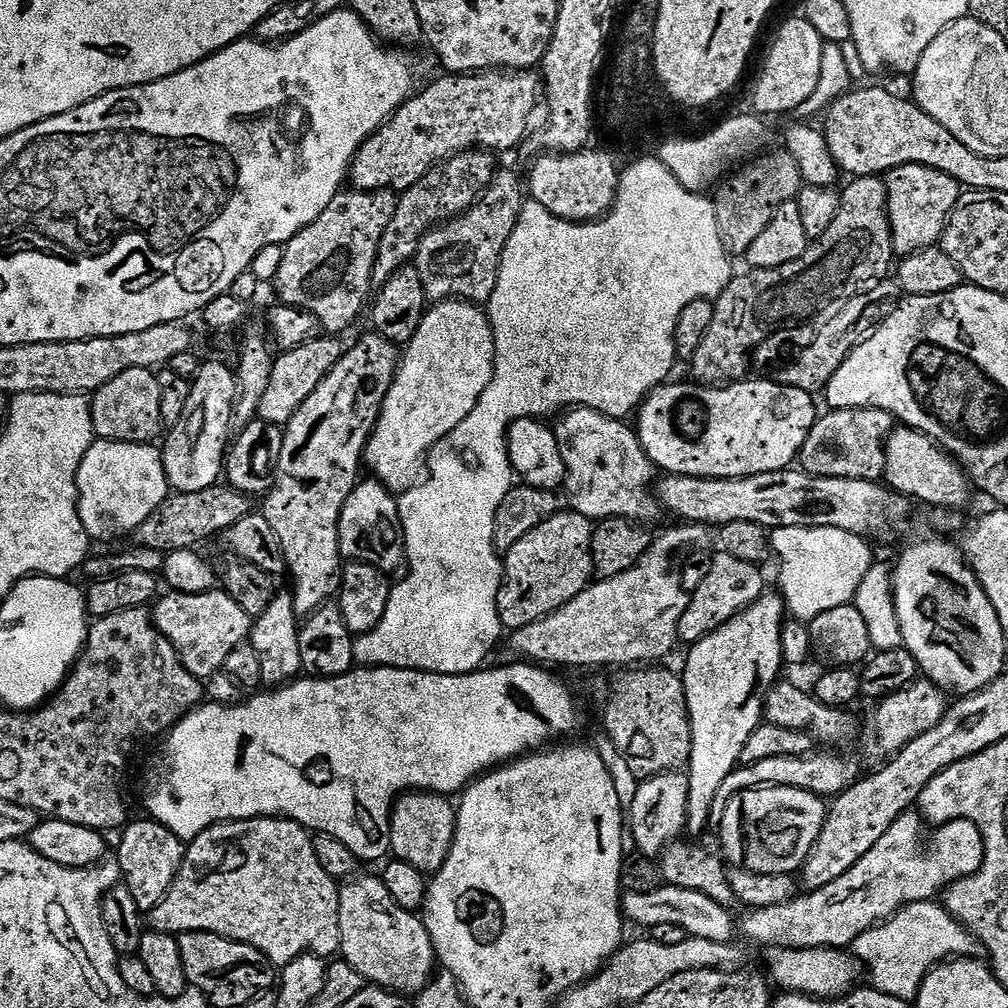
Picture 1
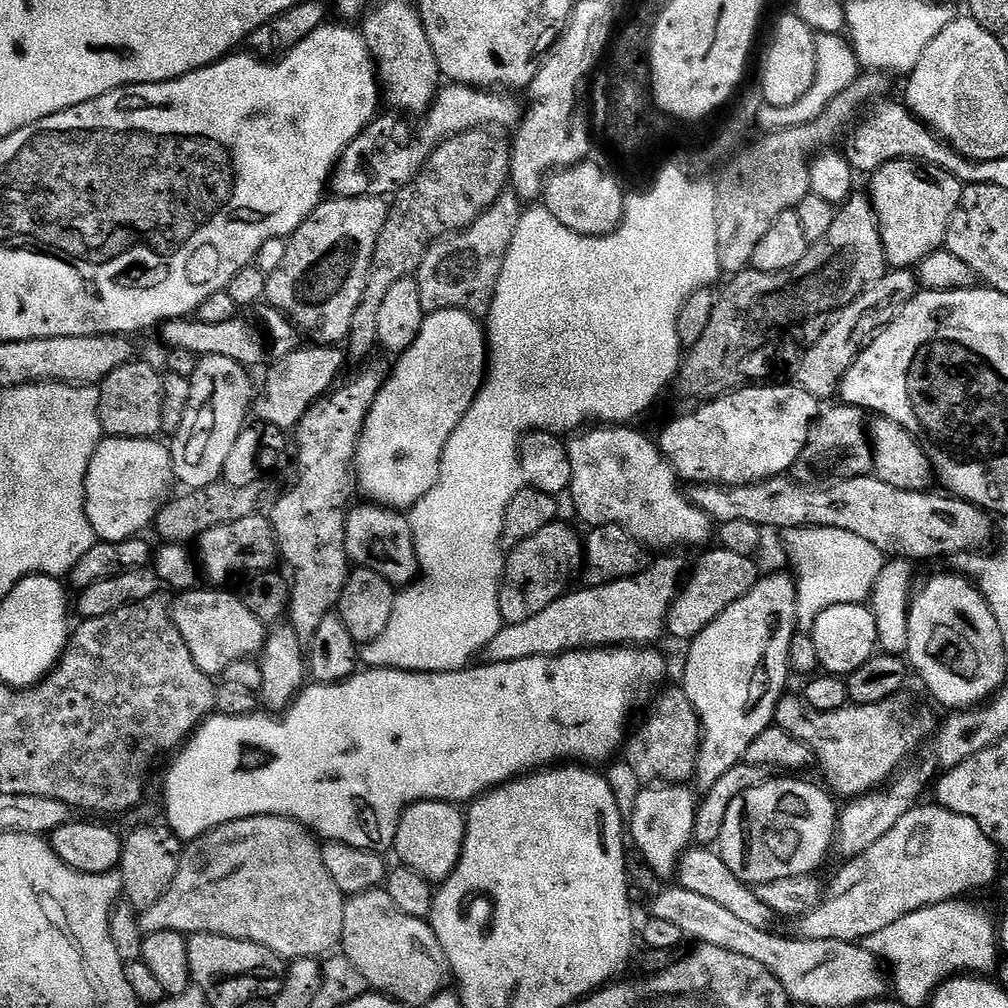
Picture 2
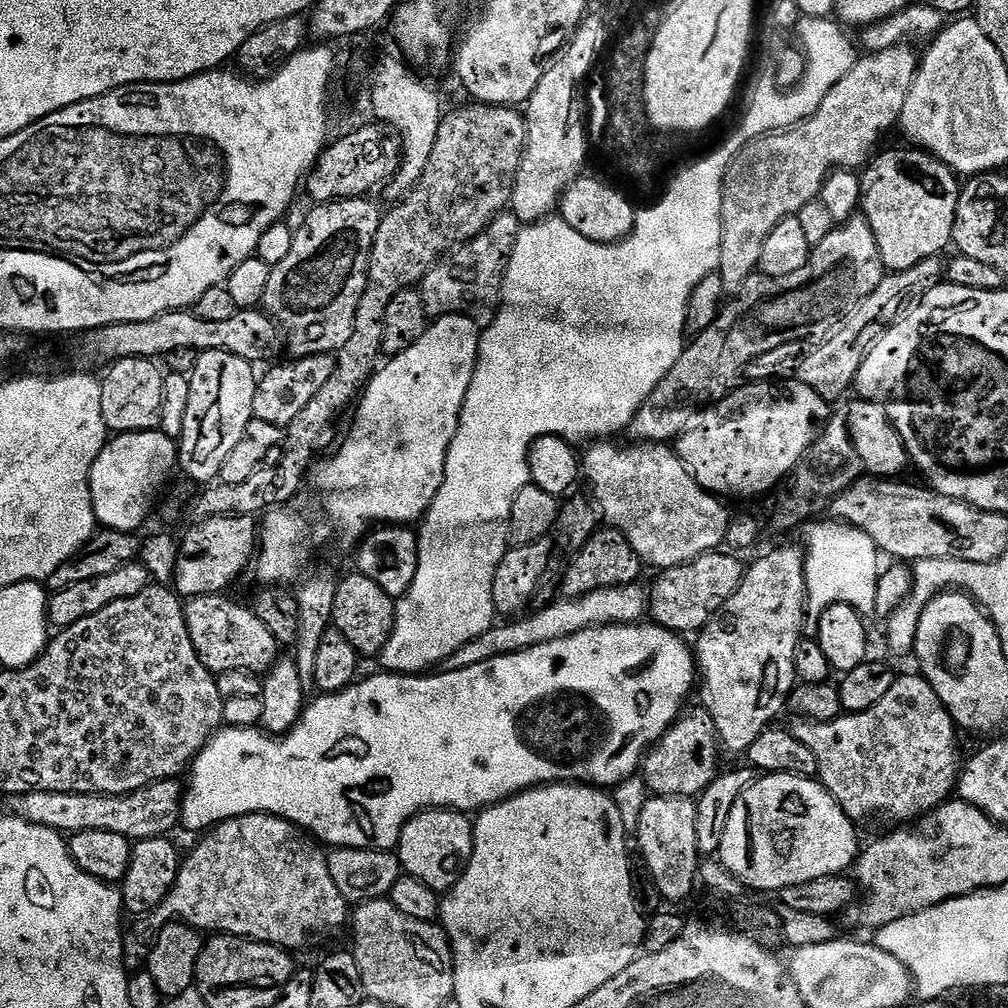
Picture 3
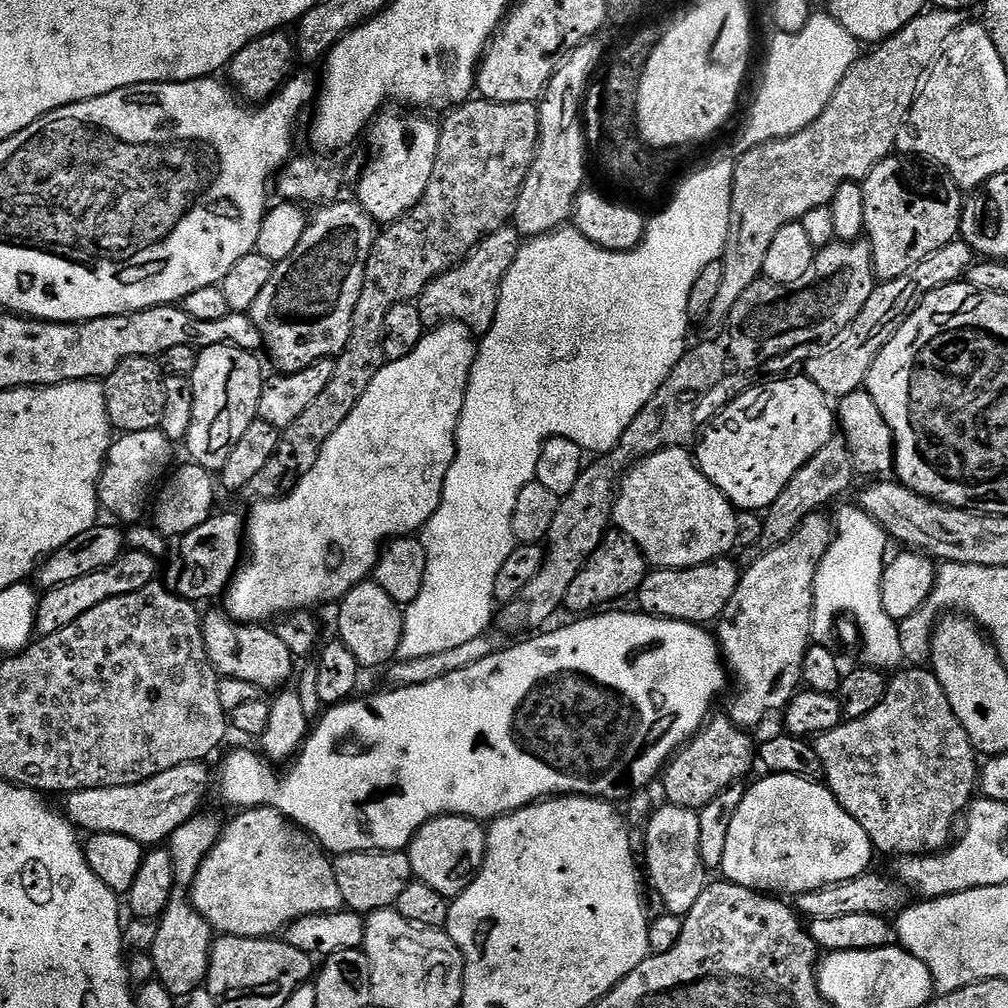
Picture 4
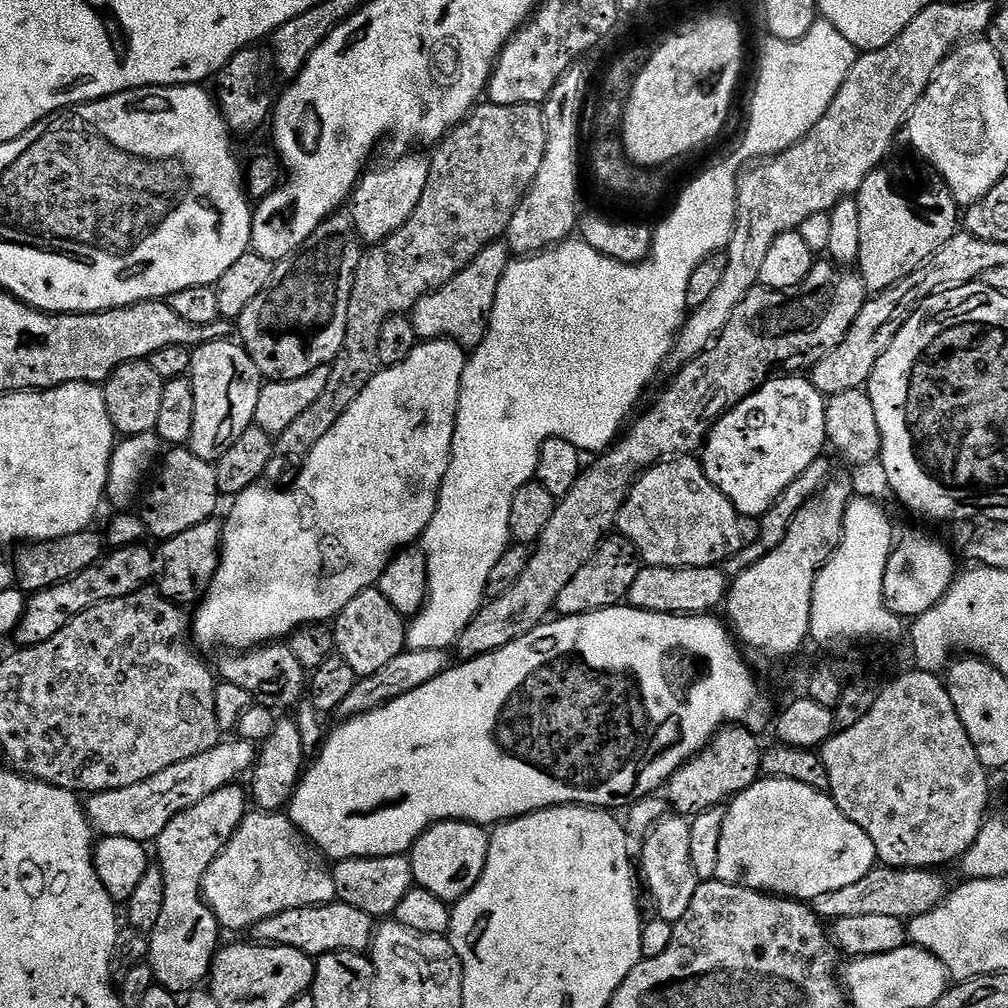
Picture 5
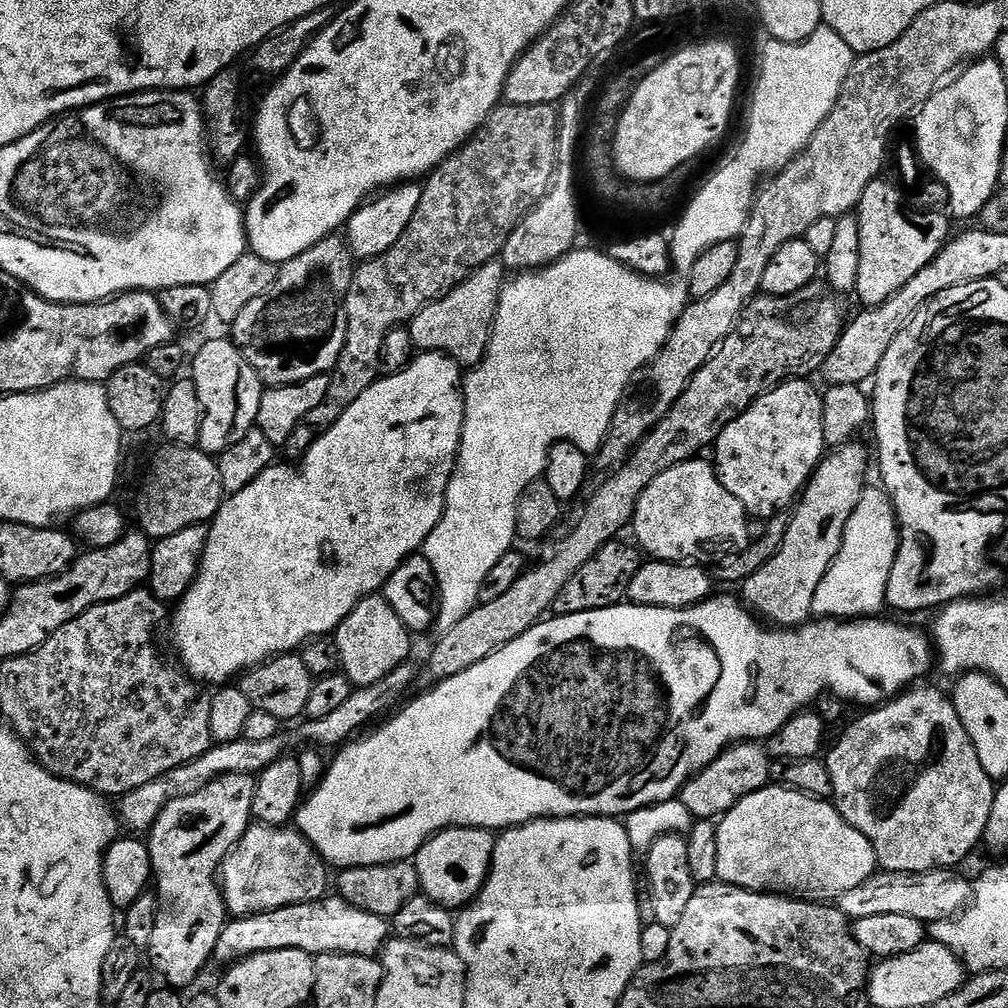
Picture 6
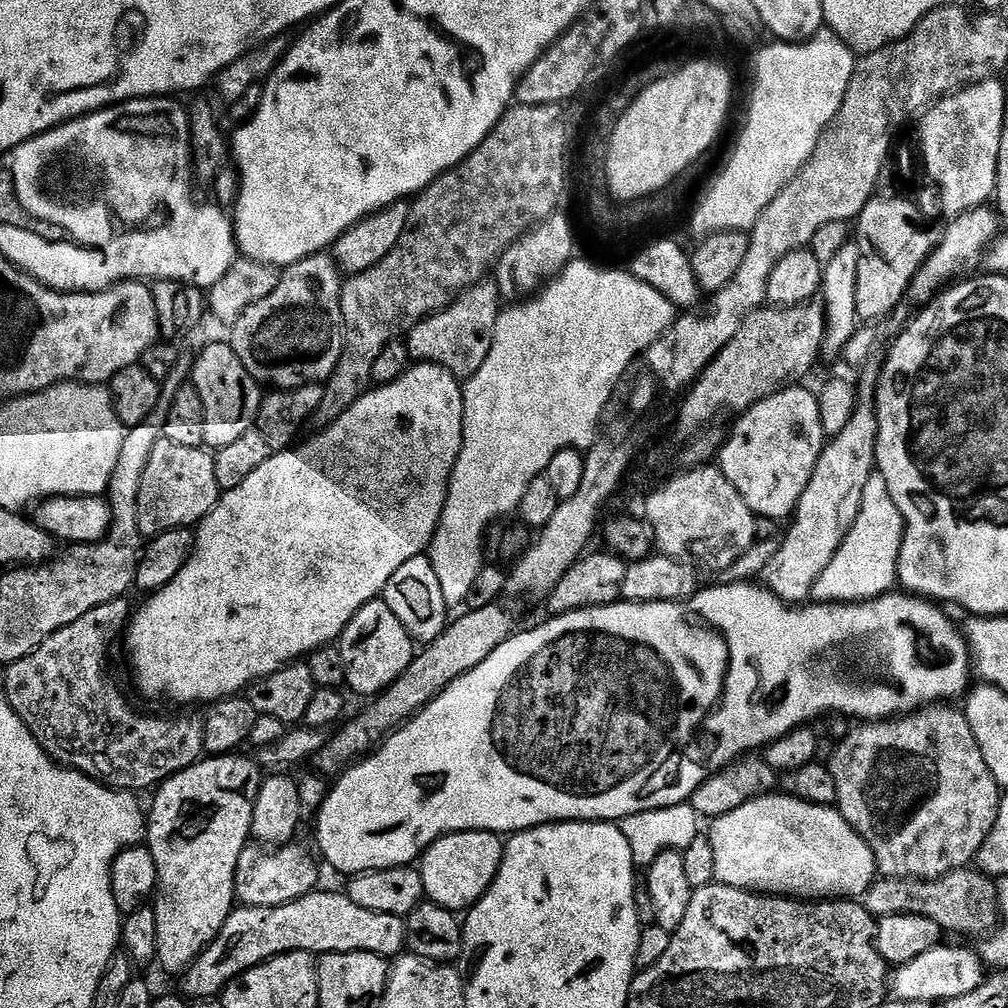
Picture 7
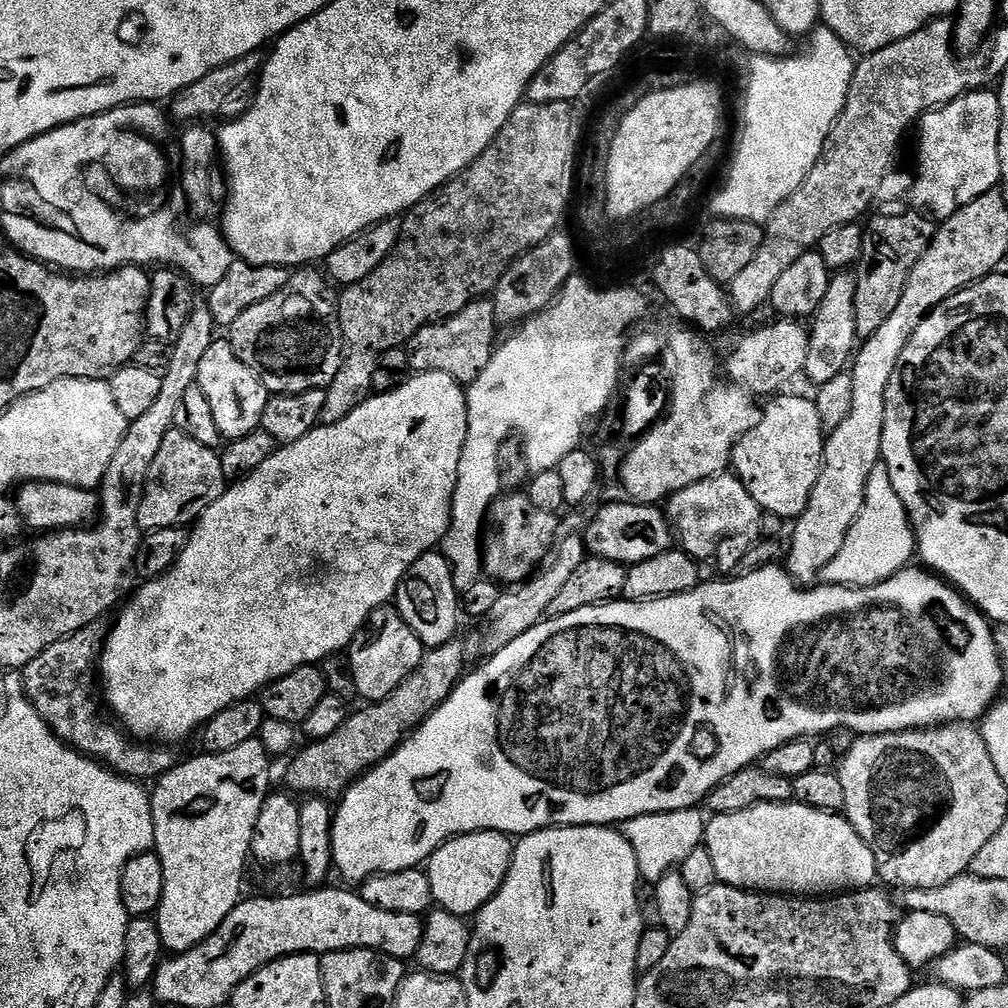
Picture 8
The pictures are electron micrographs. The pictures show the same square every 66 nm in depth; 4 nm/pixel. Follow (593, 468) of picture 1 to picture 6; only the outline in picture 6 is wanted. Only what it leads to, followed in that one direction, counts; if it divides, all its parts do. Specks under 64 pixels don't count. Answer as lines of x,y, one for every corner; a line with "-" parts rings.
697,458
658,474
642,490
630,521
630,532
636,535
635,543
653,560
678,564
687,558
701,566
715,566
746,551
748,520
742,502
716,477
715,467
704,458

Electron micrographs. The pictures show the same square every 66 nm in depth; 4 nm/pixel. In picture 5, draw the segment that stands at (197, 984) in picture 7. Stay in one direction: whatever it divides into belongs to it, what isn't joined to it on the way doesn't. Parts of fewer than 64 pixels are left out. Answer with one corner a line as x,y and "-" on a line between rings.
333,902
320,904
316,908
299,908
274,914
274,918
266,918
256,925
254,935
257,941
297,948
313,958
338,951
364,954
372,947
374,920
362,914
362,910
354,910
354,906

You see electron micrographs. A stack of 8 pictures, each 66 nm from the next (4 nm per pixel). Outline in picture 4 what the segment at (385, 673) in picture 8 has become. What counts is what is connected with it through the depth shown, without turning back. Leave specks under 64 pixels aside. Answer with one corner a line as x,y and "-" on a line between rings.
369,578
351,588
344,595
344,599
339,601
339,608
340,613
336,616
336,628
340,631
339,643
345,644
350,650
350,654
354,654
354,658
358,658
361,669
376,668
379,664
384,663
387,665
396,656
404,633
404,614
401,605
396,604
394,598
390,598
390,594
386,594
386,590
382,590
382,586
376,584
375,579

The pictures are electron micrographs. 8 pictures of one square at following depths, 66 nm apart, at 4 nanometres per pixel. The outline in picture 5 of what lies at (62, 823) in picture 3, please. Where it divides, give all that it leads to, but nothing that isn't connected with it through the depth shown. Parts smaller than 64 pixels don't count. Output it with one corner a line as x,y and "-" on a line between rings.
239,738
225,739
206,750
206,754
174,762
174,766
154,774
154,778
146,778
146,782
109,792
91,793
86,800
88,820
101,837
117,836
154,842
178,814
190,810
195,804
202,802
202,798
210,798
210,794
222,790
227,784
237,783
243,772
244,775
251,773
257,755
257,745
250,741

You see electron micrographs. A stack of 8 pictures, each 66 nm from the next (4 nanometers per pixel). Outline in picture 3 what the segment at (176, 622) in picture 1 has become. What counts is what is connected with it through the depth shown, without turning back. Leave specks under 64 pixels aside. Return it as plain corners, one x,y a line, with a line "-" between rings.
231,595
218,596
193,596
185,603
184,621
190,630
190,642
194,642
194,650
198,650
198,658
207,666
213,674
219,674
226,670
242,670
243,672
255,672
263,674
271,668
272,663
278,659
282,652
282,645
266,630
262,618
258,618
251,607
243,608
231,600

